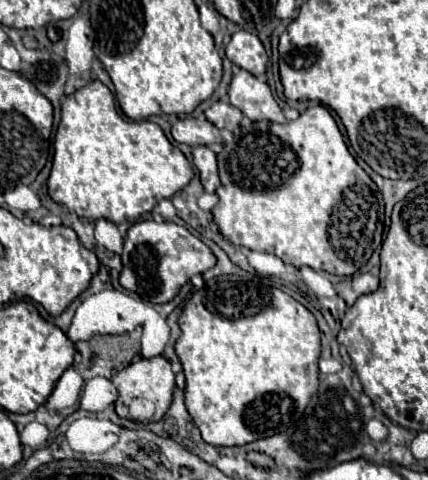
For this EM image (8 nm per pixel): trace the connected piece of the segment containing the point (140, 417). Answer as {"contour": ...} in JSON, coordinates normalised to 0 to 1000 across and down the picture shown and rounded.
{"contour":[[[381,742],[329,746],[320,754],[306,754],[297,767],[273,775],[273,783],[259,788],[259,796],[269,800],[278,817],[278,829],[269,838],[269,856],[283,871],[348,883],[348,879],[376,875],[381,863],[400,846],[400,829],[409,813],[409,779],[400,771],[395,750],[386,750]]]}

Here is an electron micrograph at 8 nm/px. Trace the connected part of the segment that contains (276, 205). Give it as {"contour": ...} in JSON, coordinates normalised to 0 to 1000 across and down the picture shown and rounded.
{"contour":[[[750,217],[741,221],[722,221],[694,250],[685,254],[666,254],[666,258],[647,258],[647,254],[572,254],[563,279],[554,279],[554,288],[540,300],[521,304],[521,317],[507,325],[512,329],[512,367],[516,367],[516,388],[507,392],[507,408],[512,408],[512,425],[498,433],[498,454],[502,467],[512,471],[512,483],[535,492],[535,500],[549,513],[577,517],[577,521],[605,521],[605,525],[629,525],[652,533],[666,550],[680,550],[689,558],[699,554],[722,554],[731,563],[759,563],[773,571],[792,571],[792,575],[820,575],[829,571],[871,529],[871,483],[881,475],[881,442],[886,442],[886,425],[890,425],[890,400],[876,388],[876,379],[857,367],[857,358],[848,350],[839,350],[839,342],[829,338],[829,329],[820,325],[820,317],[806,304],[801,279],[787,267],[778,242],[769,238],[769,229]]]}

